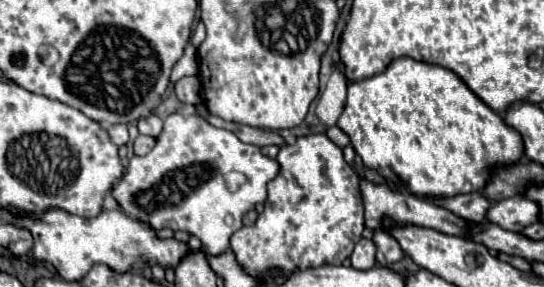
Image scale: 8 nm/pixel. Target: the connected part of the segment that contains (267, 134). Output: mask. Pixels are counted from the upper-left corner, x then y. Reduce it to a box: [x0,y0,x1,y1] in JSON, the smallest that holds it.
[205,115,283,147]

